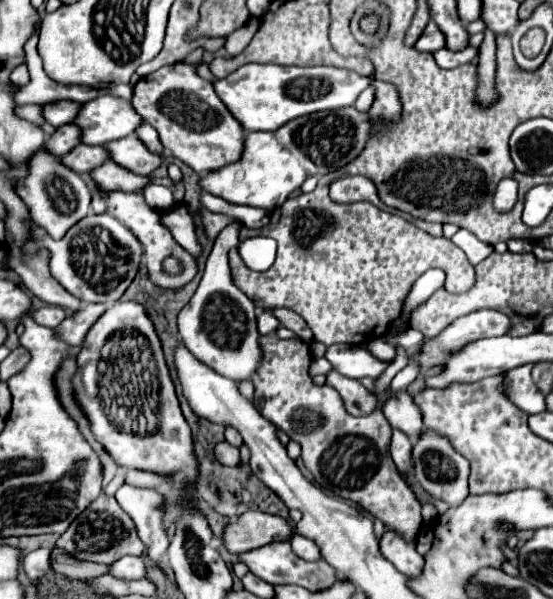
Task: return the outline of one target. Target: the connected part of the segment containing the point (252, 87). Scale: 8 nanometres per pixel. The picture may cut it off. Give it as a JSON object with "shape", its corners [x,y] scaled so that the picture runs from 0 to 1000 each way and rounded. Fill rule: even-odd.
{"shape":[[[441,107],[427,120],[387,137],[394,164],[409,174],[416,190],[438,207],[445,220],[503,217],[510,207],[539,194],[637,177],[647,157],[665,144],[669,130],[618,114],[539,114],[503,107]]]}

